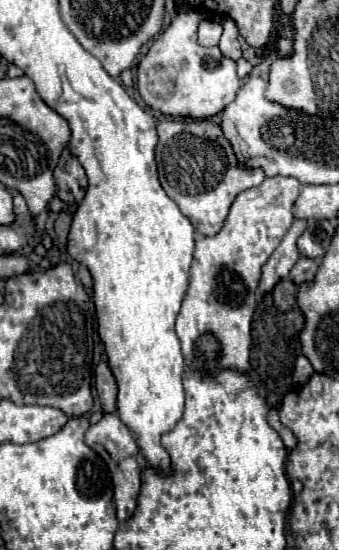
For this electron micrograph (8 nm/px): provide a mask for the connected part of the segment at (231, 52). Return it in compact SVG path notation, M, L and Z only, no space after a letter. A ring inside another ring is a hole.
M226 18L226 20L222 22L222 26L224 26L224 34L222 34L222 40L220 40L220 44L218 44L220 50L222 50L222 54L224 54L226 58L230 58L230 60L240 60L240 58L242 58L242 50L240 50L240 44L238 44L238 40L236 40L238 28L236 28L234 20Z

